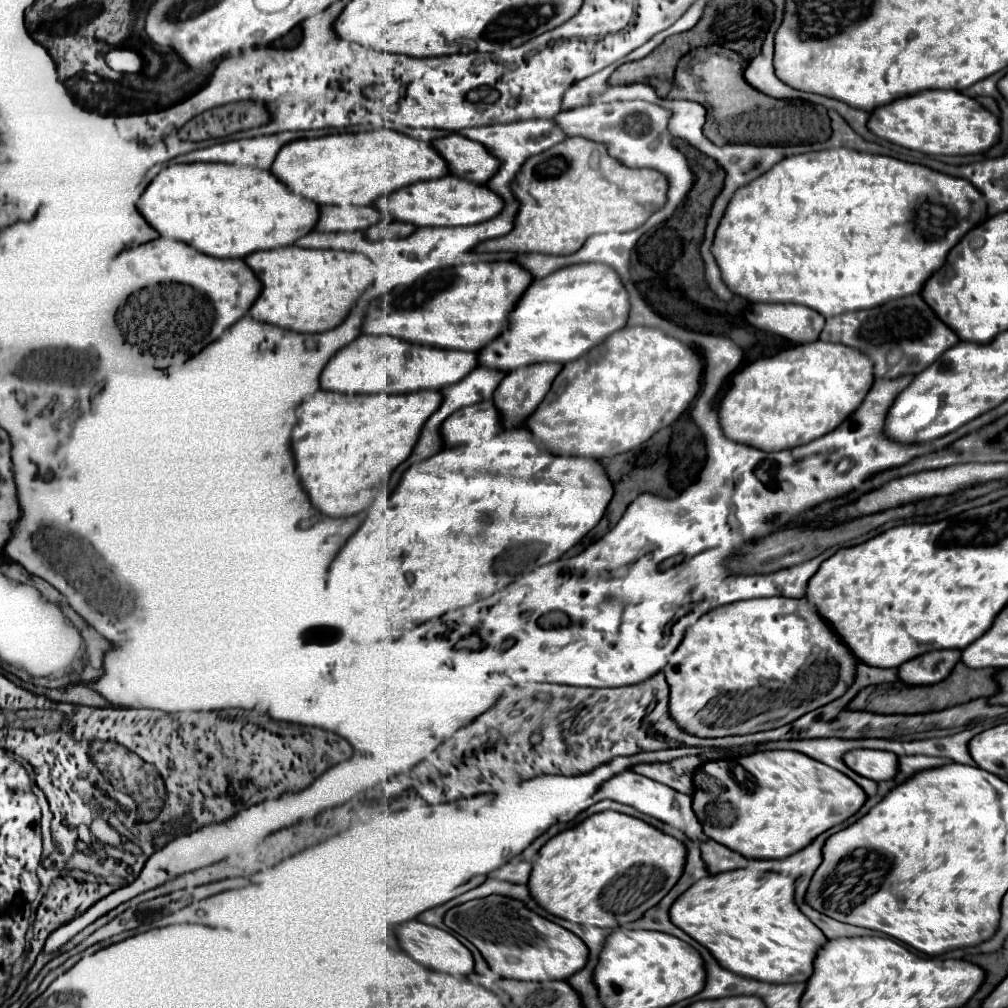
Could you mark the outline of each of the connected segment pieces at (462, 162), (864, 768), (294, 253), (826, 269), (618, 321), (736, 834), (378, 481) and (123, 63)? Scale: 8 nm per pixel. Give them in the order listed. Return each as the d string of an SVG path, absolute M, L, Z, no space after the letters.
M460 134L432 140L430 146L446 160L446 164L450 164L450 174L472 180L476 184L484 184L486 180L490 180L490 176L498 168L498 160L490 156L490 152L482 144Z
M850 750L844 754L844 764L856 774L870 780L890 780L898 770L898 756L882 750Z
M284 246L254 252L244 258L262 282L262 292L248 316L300 334L336 328L356 304L358 296L374 282L374 262L362 254L338 250L306 250Z
M834 148L834 150L820 150L820 152L808 152L798 154L792 158L786 158L778 162L770 172L764 172L758 176L758 180L752 180L750 184L742 186L738 192L734 192L730 204L724 210L724 216L716 228L716 238L712 244L712 254L716 258L716 264L722 272L724 284L736 294L750 302L792 302L802 304L808 308L814 308L816 312L822 312L822 316L832 318L846 312L866 310L874 308L878 304L884 304L886 300L896 300L898 296L918 294L926 282L926 278L936 272L950 248L976 224L982 224L986 220L986 200L984 196L972 188L972 184L964 178L954 178L936 170L930 170L922 164L910 164L902 162L890 156L874 156L874 154L862 154L862 152L850 152L848 148Z
M574 264L560 268L526 288L510 312L510 326L478 352L478 366L508 374L542 362L572 362L626 326L628 308L628 294L610 266Z
M770 750L708 762L694 772L692 782L692 810L700 820L704 834L746 858L786 858L802 850L818 834L842 824L866 802L866 792L846 774L792 750Z
M322 390L310 394L298 408L292 454L312 506L330 518L346 518L366 510L382 486L382 476L410 456L422 424L438 404L440 392L434 390L406 396L342 396Z
M116 50L110 64L114 70L120 70L120 72L140 72L142 70L142 58L134 54L132 50Z

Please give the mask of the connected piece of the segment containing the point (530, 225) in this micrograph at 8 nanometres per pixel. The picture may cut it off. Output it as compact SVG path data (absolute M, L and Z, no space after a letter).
M566 138L564 142L548 148L546 152L528 158L512 180L510 190L520 204L514 218L514 230L506 236L486 240L486 252L564 256L574 254L578 248L582 248L584 240L592 234L630 232L642 226L652 216L652 212L656 212L666 200L666 178L650 168L626 168L616 160L610 160L602 144L594 144L582 138Z

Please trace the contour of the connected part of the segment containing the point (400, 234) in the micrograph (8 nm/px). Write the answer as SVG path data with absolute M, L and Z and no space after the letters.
M378 222L366 230L368 240L384 240L384 238L406 238L416 230L412 224L404 222Z

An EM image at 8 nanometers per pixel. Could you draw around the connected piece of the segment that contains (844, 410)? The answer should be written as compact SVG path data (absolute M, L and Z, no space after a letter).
M822 340L786 348L770 358L758 358L734 374L732 388L720 400L722 434L764 452L802 446L842 424L858 408L872 380L870 360L862 352Z

